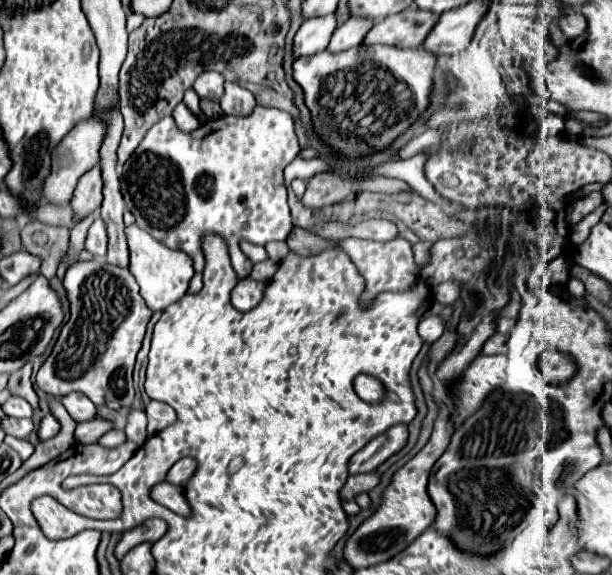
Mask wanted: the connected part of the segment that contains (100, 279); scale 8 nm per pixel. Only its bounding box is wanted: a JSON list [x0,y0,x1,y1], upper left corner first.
[36,260,152,404]

